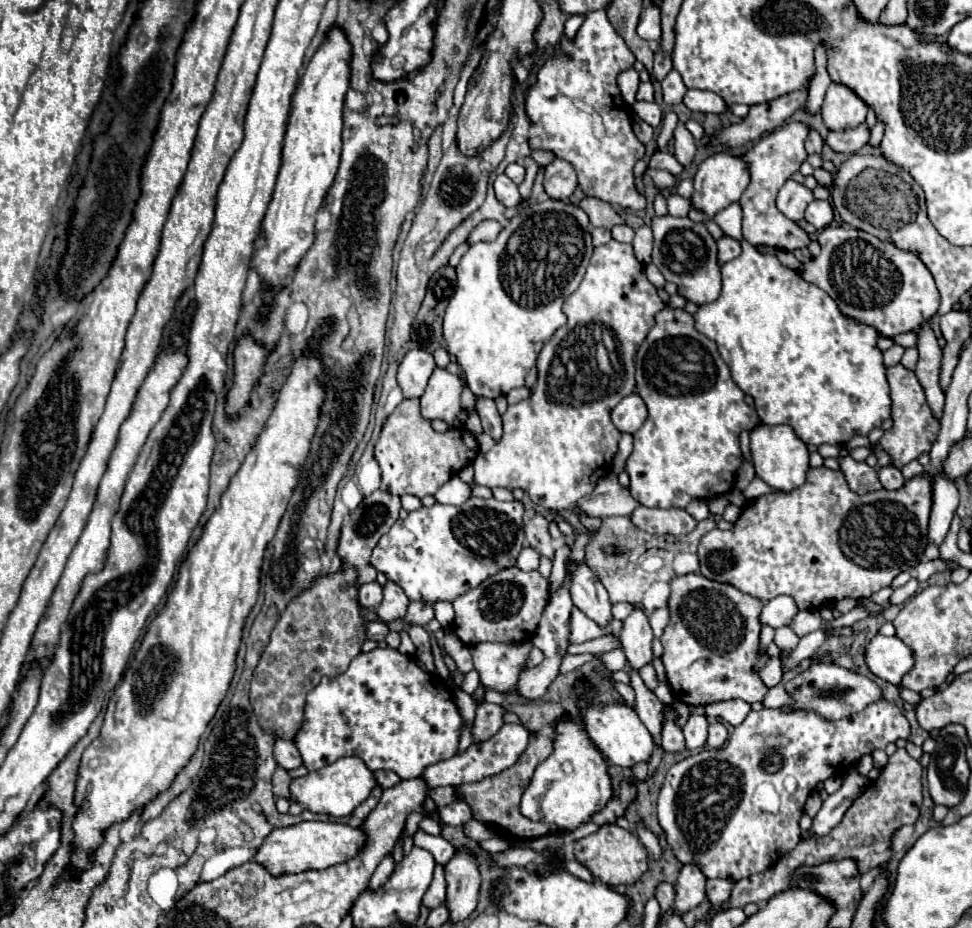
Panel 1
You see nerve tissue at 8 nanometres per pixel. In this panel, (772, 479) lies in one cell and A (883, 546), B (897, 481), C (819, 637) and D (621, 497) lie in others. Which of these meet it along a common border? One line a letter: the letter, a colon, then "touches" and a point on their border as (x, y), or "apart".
A: touches (800, 485)
B: apart
C: apart
D: apart

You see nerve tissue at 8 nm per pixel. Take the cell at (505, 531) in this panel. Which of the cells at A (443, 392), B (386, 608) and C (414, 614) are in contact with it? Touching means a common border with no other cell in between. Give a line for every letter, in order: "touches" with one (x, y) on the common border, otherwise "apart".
A: apart
B: touches (401, 588)
C: touches (422, 601)

